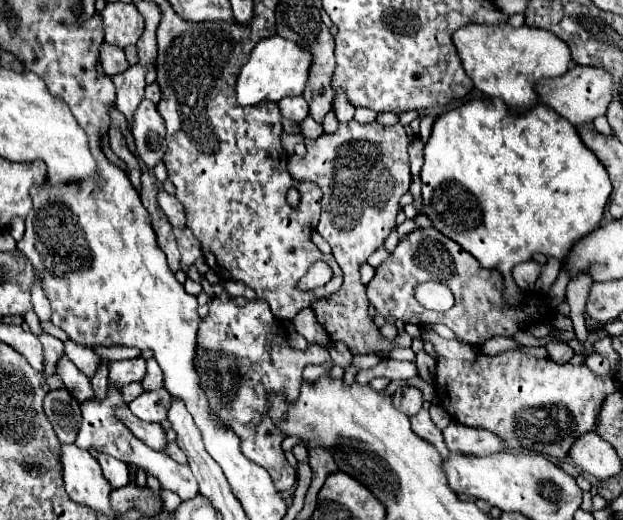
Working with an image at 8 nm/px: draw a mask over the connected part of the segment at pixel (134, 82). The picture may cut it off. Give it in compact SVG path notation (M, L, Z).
M135 64L127 72L111 78L115 88L117 88L115 108L127 118L129 124L133 122L133 112L141 104L141 98L143 98L143 92L145 92L145 72L147 72L145 66Z

